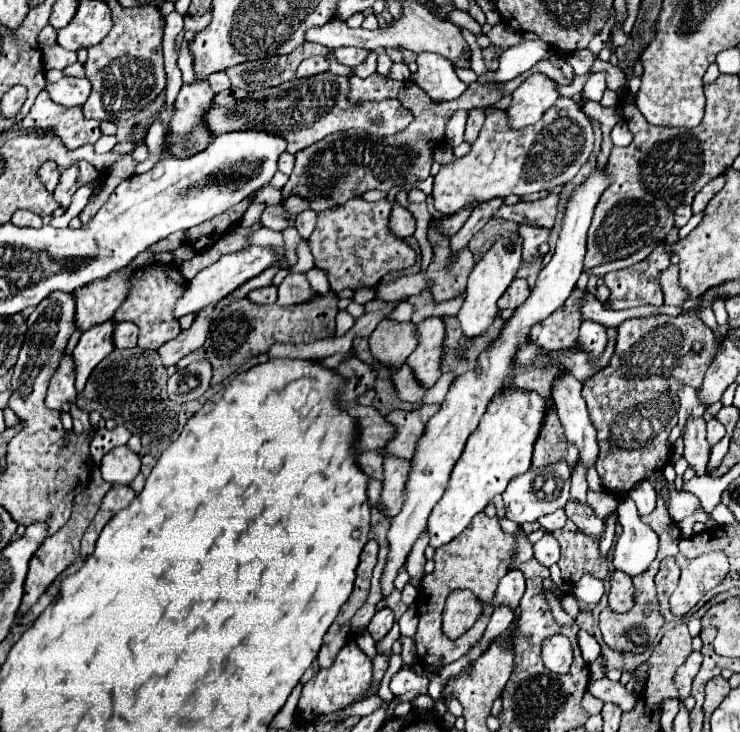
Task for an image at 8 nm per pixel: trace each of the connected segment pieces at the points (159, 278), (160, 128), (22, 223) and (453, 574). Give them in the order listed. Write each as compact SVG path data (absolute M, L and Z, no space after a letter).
M145 265L137 269L131 277L131 289L127 293L127 299L119 305L119 309L113 315L113 321L131 321L139 327L139 343L141 349L153 349L157 351L167 341L175 339L179 335L179 321L173 319L173 305L187 289L187 281L179 273L175 265Z
M154 121L150 126L146 139L146 145L149 149L149 157L147 160L137 164L133 175L145 173L153 168L159 162L163 148L163 138L165 135L164 125L160 121Z
M17 211L11 219L11 223L15 223L17 227L33 227L33 229L39 229L43 223L41 223L41 217L31 213L31 211Z
M485 513L475 515L475 519L471 521L471 527L467 527L467 531L463 531L463 535L459 535L451 543L435 549L435 557L433 557L435 571L423 577L421 593L417 599L419 627L417 627L413 641L415 641L417 655L419 655L421 663L437 665L437 667L453 663L459 657L463 657L473 647L475 641L479 641L479 637L483 635L483 631L489 623L489 617L481 617L479 623L471 631L467 631L463 637L459 637L457 641L451 641L441 631L441 613L443 613L446 598L455 589L471 589L487 605L485 615L489 615L491 613L491 599L495 595L497 583L509 571L515 549L517 549L515 539L511 535L503 533L499 519L487 517Z

